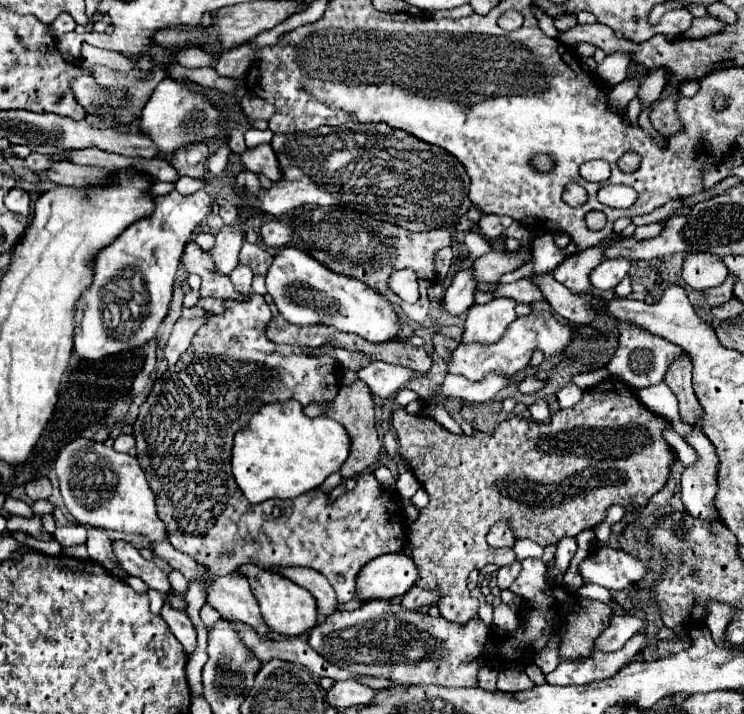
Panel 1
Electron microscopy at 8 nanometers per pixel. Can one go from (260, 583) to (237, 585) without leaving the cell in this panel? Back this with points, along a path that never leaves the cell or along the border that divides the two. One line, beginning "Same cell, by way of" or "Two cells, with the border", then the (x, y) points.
Two cells, with the border (237, 571), (241, 576), (248, 578), (251, 590), (257, 599), (261, 616), (266, 627), (270, 630), (270, 634)

